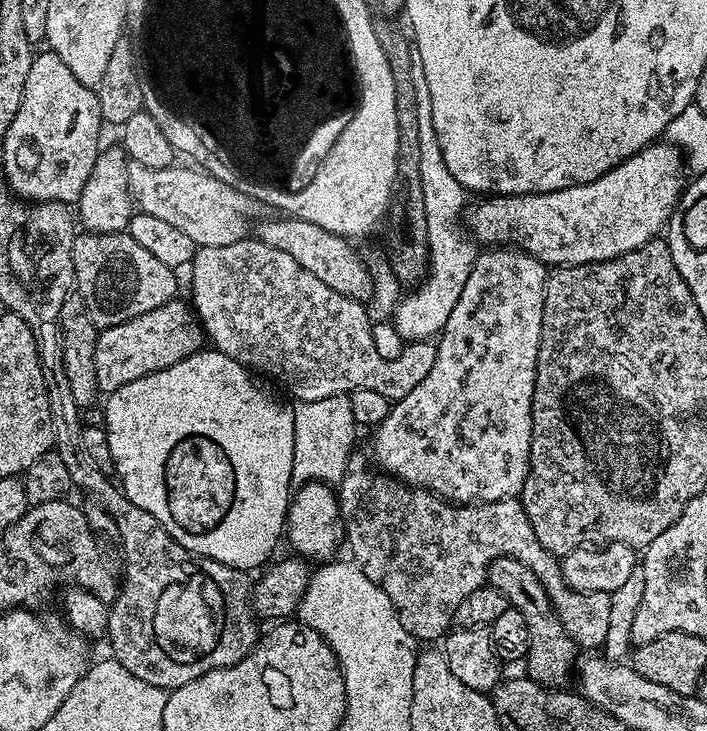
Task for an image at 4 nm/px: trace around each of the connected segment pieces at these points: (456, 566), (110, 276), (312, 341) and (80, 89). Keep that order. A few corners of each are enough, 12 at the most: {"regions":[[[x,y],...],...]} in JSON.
{"regions":[[[383,471],[338,485],[351,559],[417,641],[441,639],[488,568],[540,577],[579,649],[610,595],[544,568],[519,499],[453,504]],[[127,231],[73,242],[75,287],[97,329],[177,295],[174,269]],[[255,238],[199,247],[192,305],[213,347],[297,401],[430,374],[361,301]],[[33,55],[2,142],[28,202],[79,201],[102,151],[99,95]]]}

